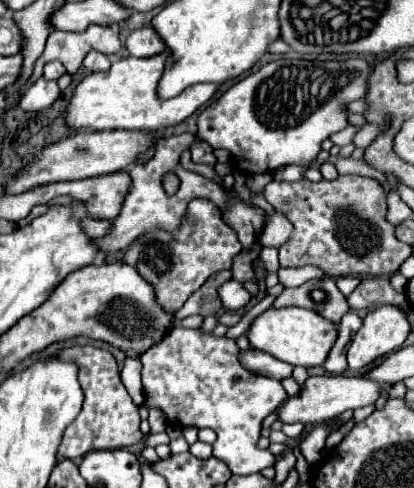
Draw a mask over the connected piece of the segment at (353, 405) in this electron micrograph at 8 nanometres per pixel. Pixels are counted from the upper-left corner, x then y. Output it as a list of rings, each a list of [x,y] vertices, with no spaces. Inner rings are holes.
[[[310,376],[300,392],[296,396],[290,396],[280,408],[276,408],[278,420],[282,424],[292,424],[292,422],[302,422],[302,424],[322,424],[328,418],[340,416],[344,410],[356,410],[368,404],[374,404],[380,390],[390,388],[390,384],[378,384],[366,378],[356,378],[356,376]]]

